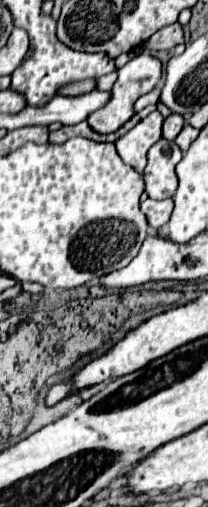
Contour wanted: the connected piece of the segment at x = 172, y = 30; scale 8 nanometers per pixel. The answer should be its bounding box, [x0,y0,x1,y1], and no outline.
[146,22,184,50]

